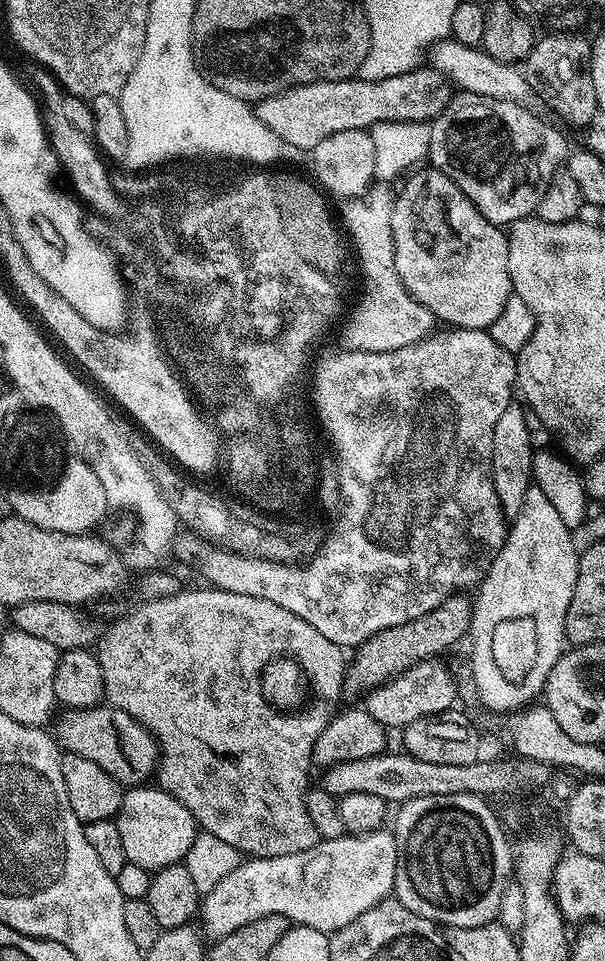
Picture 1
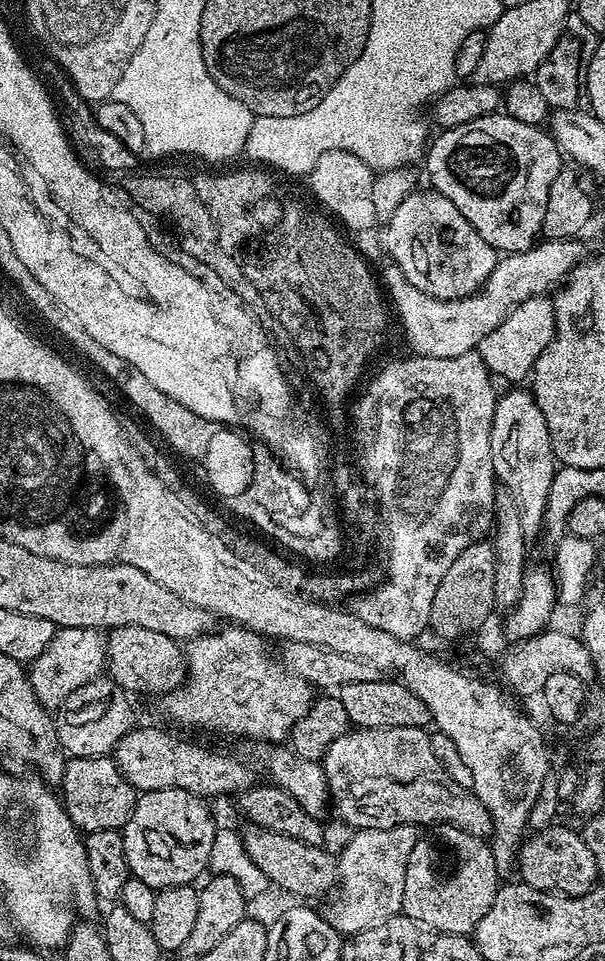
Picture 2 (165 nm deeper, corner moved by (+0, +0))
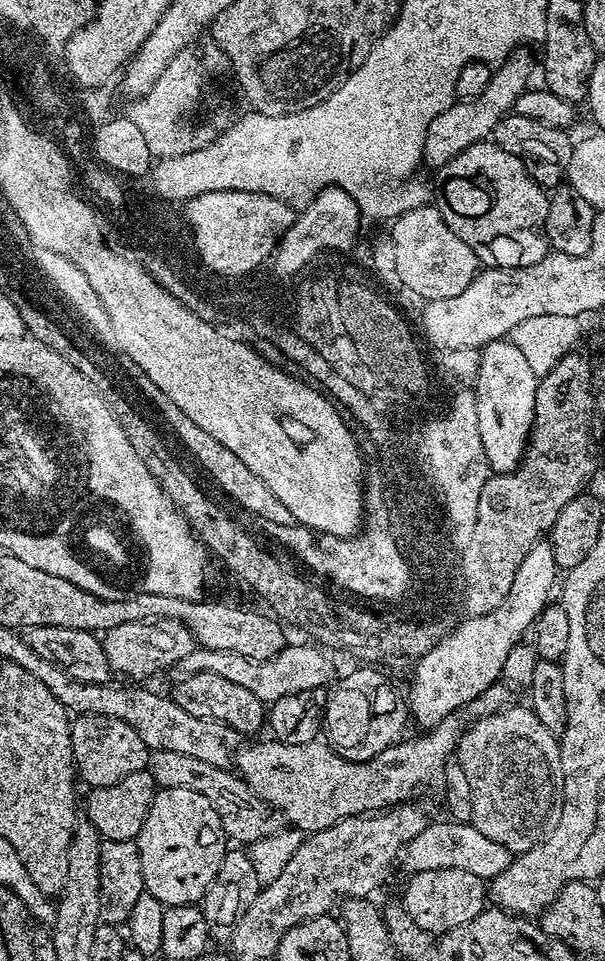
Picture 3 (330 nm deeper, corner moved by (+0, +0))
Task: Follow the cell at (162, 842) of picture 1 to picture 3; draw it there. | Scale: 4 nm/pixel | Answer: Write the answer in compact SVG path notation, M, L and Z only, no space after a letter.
M160 788L157 791L150 814L135 842L142 858L144 891L165 906L199 905L230 848L218 810L214 810L202 794L185 788Z

